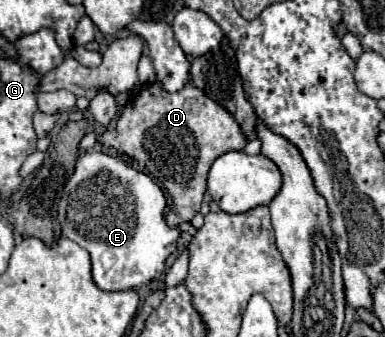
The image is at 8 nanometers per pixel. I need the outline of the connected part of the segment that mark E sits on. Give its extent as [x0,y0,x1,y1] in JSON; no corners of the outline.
[57,151,181,291]

